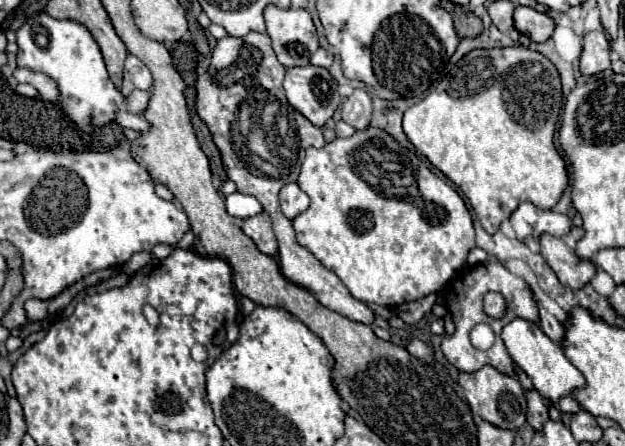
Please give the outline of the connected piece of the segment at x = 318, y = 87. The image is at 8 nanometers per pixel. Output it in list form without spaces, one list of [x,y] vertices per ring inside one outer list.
[[[315,65],[287,69],[283,89],[287,101],[317,127],[323,127],[333,117],[341,101],[337,81],[327,69]]]

